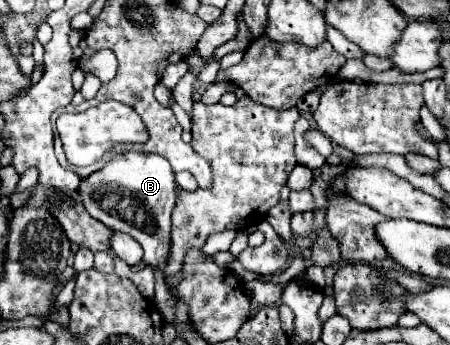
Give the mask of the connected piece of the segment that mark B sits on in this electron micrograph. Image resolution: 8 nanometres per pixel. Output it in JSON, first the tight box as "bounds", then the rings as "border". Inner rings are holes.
{"bounds":[79,150,175,268],"border":[[[139,150],[117,152],[101,170],[81,180],[79,196],[85,210],[95,220],[107,224],[113,230],[127,232],[143,246],[143,262],[147,262],[149,266],[165,268],[171,246],[169,230],[171,212],[175,206],[175,178],[169,162],[163,156],[153,156],[151,152]]]}

